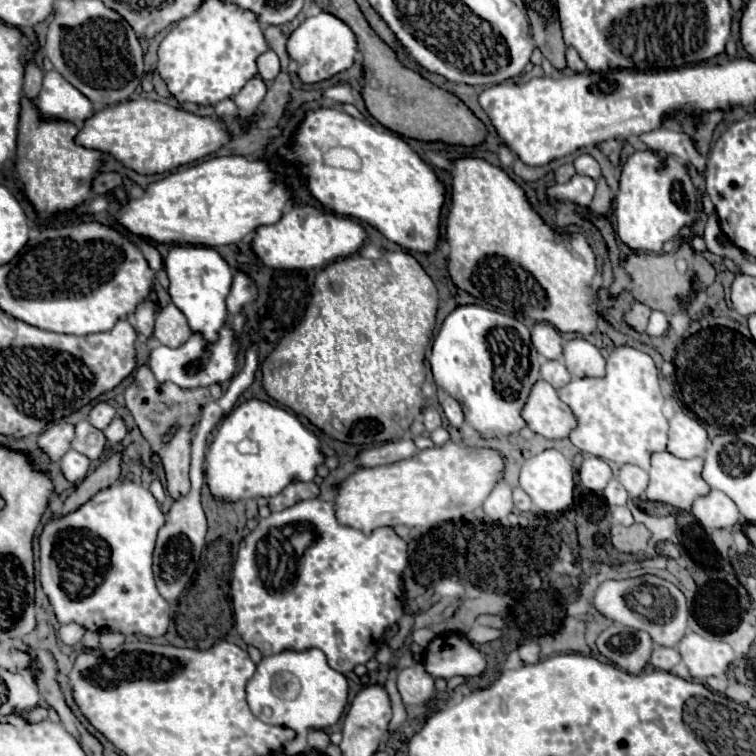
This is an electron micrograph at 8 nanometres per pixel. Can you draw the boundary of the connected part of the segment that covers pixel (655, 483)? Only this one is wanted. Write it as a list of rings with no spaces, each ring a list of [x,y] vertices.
[[[659,452],[653,454],[651,460],[651,470],[649,470],[649,488],[647,488],[647,498],[653,502],[665,502],[671,504],[679,510],[689,512],[693,502],[705,494],[709,494],[707,482],[701,478],[701,468],[703,468],[703,458],[691,458],[691,460],[681,460],[669,452]]]

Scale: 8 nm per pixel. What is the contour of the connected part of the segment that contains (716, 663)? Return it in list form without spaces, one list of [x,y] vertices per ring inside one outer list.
[[[689,632],[677,646],[683,662],[693,678],[703,680],[709,676],[723,676],[733,662],[735,652],[725,642],[709,642],[703,636]]]

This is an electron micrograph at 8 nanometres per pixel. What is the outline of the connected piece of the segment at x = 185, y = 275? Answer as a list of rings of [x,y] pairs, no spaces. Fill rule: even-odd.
[[[173,246],[165,258],[165,272],[169,276],[171,300],[185,314],[191,332],[199,334],[209,344],[217,342],[219,330],[229,320],[225,308],[225,298],[233,282],[229,264],[215,250],[205,246]]]

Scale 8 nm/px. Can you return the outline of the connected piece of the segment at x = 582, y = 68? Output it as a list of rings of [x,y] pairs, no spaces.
[[[573,46],[567,48],[567,68],[573,70],[573,72],[587,72],[585,62],[579,58],[579,54],[577,54],[577,50]]]

